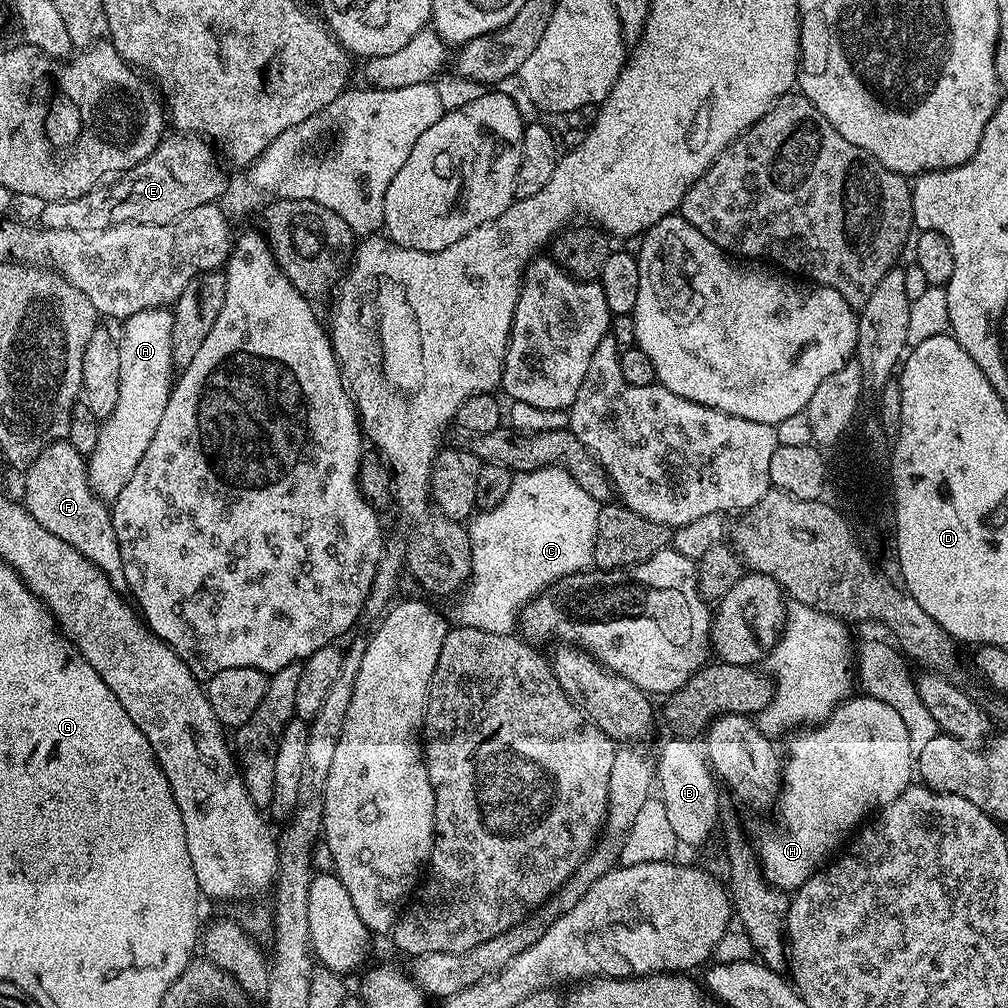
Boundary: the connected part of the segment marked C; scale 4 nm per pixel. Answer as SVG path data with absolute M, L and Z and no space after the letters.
M539 468L533 472L521 472L513 475L512 485L506 498L502 498L502 502L498 502L498 506L477 511L467 525L470 550L472 551L472 574L468 577L467 584L464 585L455 601L455 603L457 602L455 623L462 628L477 628L478 630L486 630L490 634L509 635L517 627L520 610L525 604L529 604L535 596L540 595L544 589L549 588L551 584L556 583L563 576L573 576L575 572L582 572L593 567L591 547L598 530L599 509L598 501L590 498L590 494L586 494L586 490L582 490L582 486L578 486L578 482L574 482L574 478L570 478L570 474L564 468Z

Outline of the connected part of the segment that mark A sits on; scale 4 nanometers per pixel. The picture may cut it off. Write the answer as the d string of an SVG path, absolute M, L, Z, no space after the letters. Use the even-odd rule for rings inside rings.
M167 307L162 308L147 308L138 314L128 317L123 321L122 328L124 333L118 336L120 345L120 389L118 390L118 406L114 406L114 410L106 418L106 422L101 423L100 433L98 434L98 444L94 446L91 456L87 457L88 465L88 481L93 492L105 502L111 502L118 498L118 494L122 494L122 486L126 486L126 482L130 482L130 474L134 474L134 469L137 468L138 462L142 462L142 454L146 454L146 449L150 446L150 441L153 440L154 434L158 431L158 422L162 422L162 410L166 410L168 405L168 396L172 392L174 383L174 369L172 367L172 314Z

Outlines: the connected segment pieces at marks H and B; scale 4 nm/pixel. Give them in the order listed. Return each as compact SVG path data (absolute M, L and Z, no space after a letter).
M856 695L835 708L832 715L821 724L797 731L797 736L788 744L788 757L787 754L783 757L778 801L780 825L761 838L758 859L765 880L785 894L791 894L802 887L849 839L853 829L863 825L877 809L894 802L894 798L898 798L898 794L902 794L913 783L914 753L909 731L906 730L901 715L878 698Z
M671 738L658 751L656 761L656 778L658 781L658 792L660 788L660 800L662 810L666 814L669 833L676 836L684 844L704 844L712 836L712 831L717 831L718 821L721 819L720 812L720 792L717 777L712 771L712 766L708 762L707 755L702 751L699 743L688 738Z

